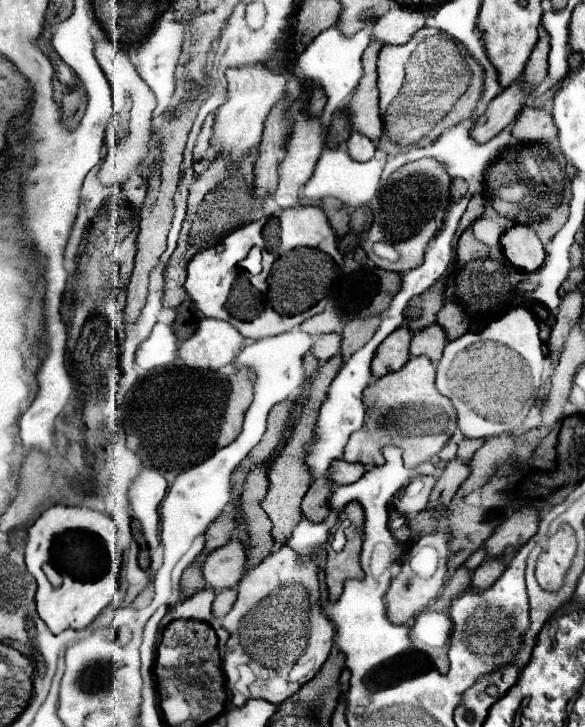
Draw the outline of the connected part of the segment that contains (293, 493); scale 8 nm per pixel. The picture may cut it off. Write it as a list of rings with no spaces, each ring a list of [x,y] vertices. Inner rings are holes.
[[[337,354],[337,356],[333,356],[331,360],[327,360],[327,362],[319,368],[317,378],[313,378],[311,384],[309,384],[307,400],[305,400],[305,404],[303,404],[301,410],[299,410],[299,418],[295,420],[293,434],[291,434],[289,442],[285,444],[285,448],[279,452],[279,456],[277,456],[277,458],[271,462],[271,466],[269,466],[269,472],[267,472],[267,474],[269,474],[269,482],[271,482],[271,484],[269,484],[269,492],[267,492],[265,500],[263,500],[263,510],[269,514],[269,518],[271,518],[271,522],[273,522],[273,538],[275,538],[277,542],[281,542],[281,544],[287,542],[291,530],[295,528],[295,524],[297,524],[299,518],[301,518],[301,500],[303,500],[303,496],[307,494],[307,490],[309,490],[309,486],[311,486],[309,466],[303,462],[305,450],[307,450],[307,446],[315,440],[315,420],[317,420],[317,416],[319,416],[319,408],[321,408],[323,400],[327,398],[327,390],[329,390],[333,378],[337,376],[341,364],[343,364],[343,356]]]

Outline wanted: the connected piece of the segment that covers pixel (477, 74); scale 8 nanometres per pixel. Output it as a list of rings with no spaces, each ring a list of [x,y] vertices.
[[[465,54],[465,60],[469,62],[469,68],[471,68],[471,74],[473,74],[471,76],[471,84],[463,92],[463,96],[455,102],[455,106],[451,108],[451,112],[443,118],[445,128],[451,128],[451,126],[459,124],[461,120],[471,118],[473,112],[475,112],[475,108],[477,108],[477,104],[479,104],[479,98],[483,94],[483,74],[485,72],[483,72],[481,64],[471,54]]]

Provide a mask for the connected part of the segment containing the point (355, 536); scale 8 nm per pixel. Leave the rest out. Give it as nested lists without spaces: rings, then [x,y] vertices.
[[[349,502],[343,508],[343,518],[351,520],[351,526],[345,530],[347,534],[347,544],[341,552],[331,550],[327,544],[327,588],[329,588],[329,598],[337,600],[343,592],[343,582],[349,578],[361,578],[363,570],[359,566],[359,552],[363,544],[363,522],[365,522],[365,512],[359,502]]]

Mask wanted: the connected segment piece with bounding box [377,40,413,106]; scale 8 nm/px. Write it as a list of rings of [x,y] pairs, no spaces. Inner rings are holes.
[[[413,40],[401,46],[383,46],[377,60],[379,106],[389,104],[397,96],[397,88],[401,88],[405,60],[409,60],[409,52],[413,52]]]

